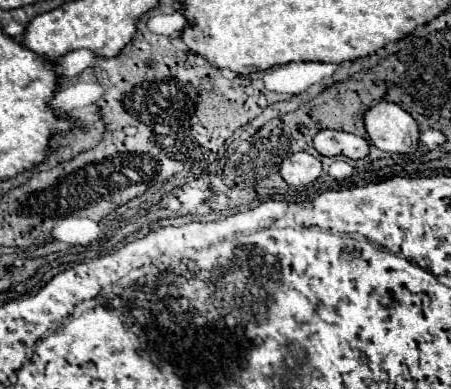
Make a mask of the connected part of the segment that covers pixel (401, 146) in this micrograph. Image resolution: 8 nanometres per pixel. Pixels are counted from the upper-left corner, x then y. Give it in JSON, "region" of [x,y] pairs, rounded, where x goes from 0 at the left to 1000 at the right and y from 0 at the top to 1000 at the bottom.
{"region":[[[840,257],[809,288],[809,334],[823,365],[854,391],[907,396],[929,375],[925,314],[885,267]]]}

